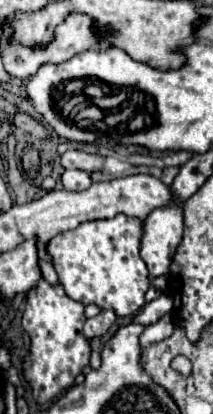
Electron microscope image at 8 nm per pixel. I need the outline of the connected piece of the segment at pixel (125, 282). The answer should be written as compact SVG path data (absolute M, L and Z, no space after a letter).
M116 215L112 219L82 223L68 233L58 233L48 241L46 249L54 259L52 265L68 297L82 305L94 303L100 309L112 309L118 317L130 317L144 307L144 295L150 287L148 269L140 257L142 237L142 219Z

